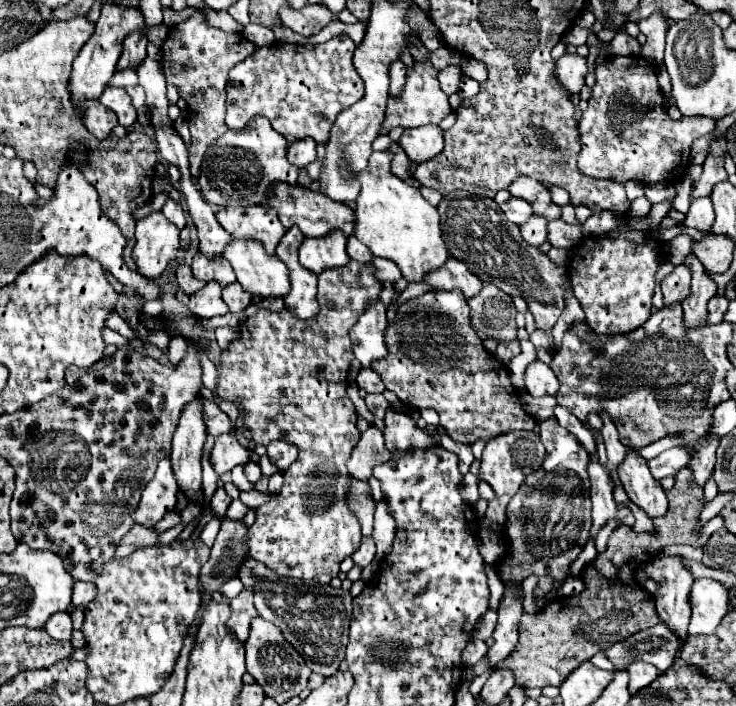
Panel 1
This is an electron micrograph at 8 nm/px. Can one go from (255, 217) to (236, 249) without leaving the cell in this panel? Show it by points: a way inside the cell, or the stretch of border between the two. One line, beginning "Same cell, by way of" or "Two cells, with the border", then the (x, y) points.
Two cells, with the border (232, 237), (236, 237), (236, 239), (260, 240), (260, 243), (263, 243), (263, 246), (265, 247), (265, 252), (267, 252), (268, 255), (275, 255)

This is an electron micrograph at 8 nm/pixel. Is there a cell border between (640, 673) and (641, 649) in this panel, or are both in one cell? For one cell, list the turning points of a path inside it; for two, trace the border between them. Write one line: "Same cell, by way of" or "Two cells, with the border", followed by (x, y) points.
Two cells, with the border (627, 666), (635, 660), (644, 660), (656, 666), (660, 673)

